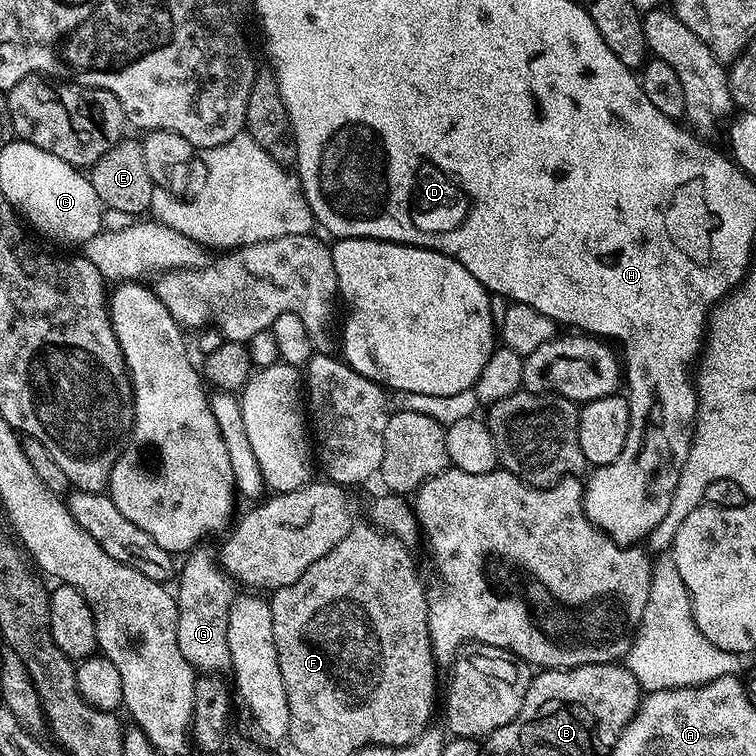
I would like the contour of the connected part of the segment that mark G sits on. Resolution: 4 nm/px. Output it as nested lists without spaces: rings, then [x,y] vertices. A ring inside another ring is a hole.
[[[197,546],[187,553],[178,572],[180,589],[174,592],[178,610],[178,650],[182,650],[182,658],[186,658],[186,662],[190,662],[197,673],[224,674],[232,666],[228,619],[230,606],[238,595],[238,584],[224,571],[217,553],[204,547],[208,546]]]

